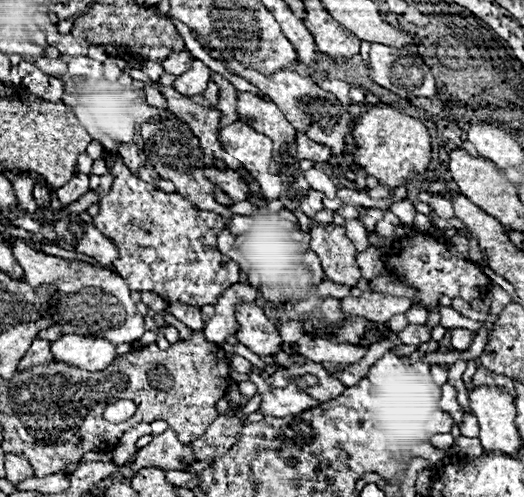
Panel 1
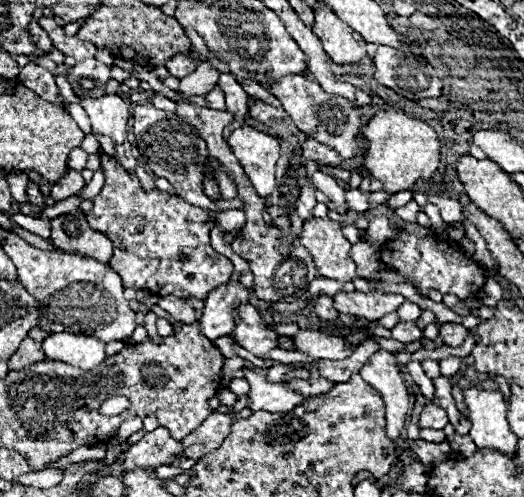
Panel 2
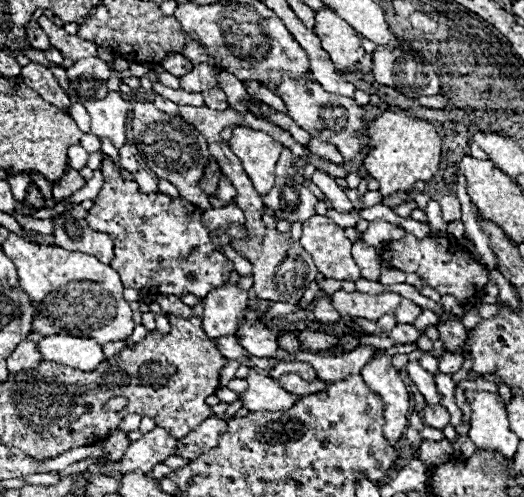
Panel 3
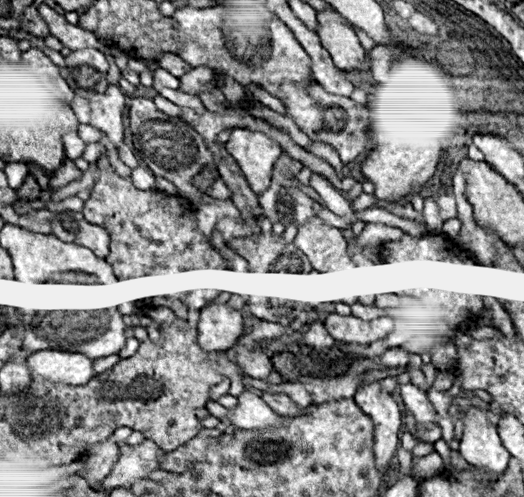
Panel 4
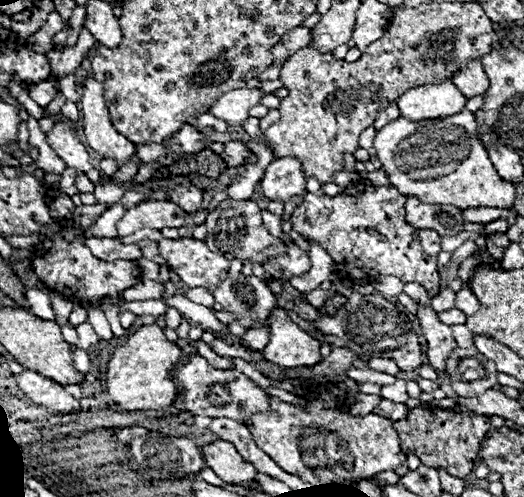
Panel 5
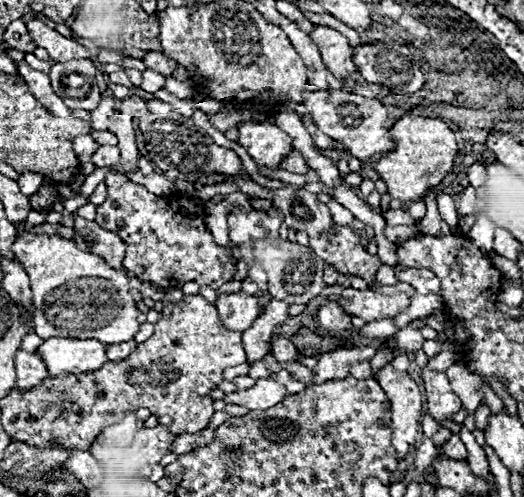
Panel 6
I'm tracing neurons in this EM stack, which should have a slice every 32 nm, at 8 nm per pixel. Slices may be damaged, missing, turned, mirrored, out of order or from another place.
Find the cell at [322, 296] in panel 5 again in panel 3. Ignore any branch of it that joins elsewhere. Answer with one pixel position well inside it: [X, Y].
[225, 192]

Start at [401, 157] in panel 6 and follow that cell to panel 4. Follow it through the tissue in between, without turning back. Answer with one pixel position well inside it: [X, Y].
[405, 155]

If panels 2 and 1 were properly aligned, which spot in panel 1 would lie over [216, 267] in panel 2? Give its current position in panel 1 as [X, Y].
[223, 270]

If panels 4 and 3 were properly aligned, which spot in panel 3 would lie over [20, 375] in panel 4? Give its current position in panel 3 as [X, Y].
[27, 362]

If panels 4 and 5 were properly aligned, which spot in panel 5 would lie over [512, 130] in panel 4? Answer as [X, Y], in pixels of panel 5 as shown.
[43, 422]

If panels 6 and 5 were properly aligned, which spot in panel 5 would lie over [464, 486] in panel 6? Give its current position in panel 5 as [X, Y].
[22, 59]

